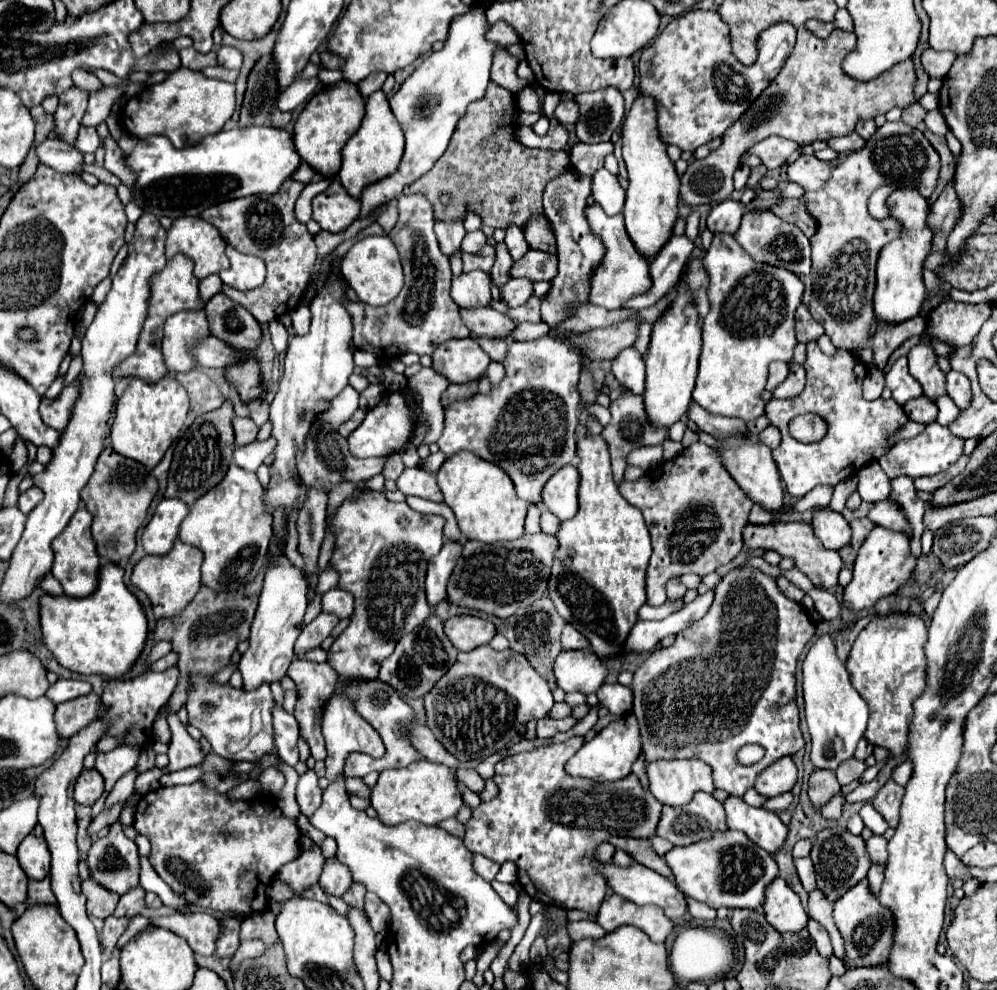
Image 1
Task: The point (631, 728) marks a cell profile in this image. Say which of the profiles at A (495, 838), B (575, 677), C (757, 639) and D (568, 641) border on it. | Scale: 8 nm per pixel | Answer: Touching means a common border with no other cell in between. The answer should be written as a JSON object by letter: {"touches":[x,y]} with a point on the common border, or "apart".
{"A":{"touches":[588,777]},"B":"apart","C":{"touches":[638,729]},"D":"apart"}

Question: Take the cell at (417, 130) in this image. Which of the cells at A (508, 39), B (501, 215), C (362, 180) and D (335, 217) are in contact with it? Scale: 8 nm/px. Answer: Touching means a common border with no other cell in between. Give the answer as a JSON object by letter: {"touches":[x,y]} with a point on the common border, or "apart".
{"A":{"touches":[488,39]},"B":{"touches":[450,138]},"C":{"touches":[402,153]},"D":{"touches":[359,207]}}

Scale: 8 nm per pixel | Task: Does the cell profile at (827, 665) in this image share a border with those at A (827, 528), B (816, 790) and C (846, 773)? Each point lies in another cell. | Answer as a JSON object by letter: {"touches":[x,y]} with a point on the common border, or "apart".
{"A":"apart","B":{"touches":[825,769]},"C":{"touches":[842,762]}}

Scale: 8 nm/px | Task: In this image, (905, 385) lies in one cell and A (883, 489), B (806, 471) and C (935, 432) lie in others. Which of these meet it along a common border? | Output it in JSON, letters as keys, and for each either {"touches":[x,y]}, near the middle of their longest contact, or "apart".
{"A":"apart","B":{"touches":[896,401]},"C":"apart"}

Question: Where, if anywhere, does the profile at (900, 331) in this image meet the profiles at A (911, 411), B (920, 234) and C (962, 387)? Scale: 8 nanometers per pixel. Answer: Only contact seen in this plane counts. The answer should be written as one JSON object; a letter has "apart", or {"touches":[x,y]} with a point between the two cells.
{"A":"apart","B":{"touches":[897,322]},"C":"apart"}

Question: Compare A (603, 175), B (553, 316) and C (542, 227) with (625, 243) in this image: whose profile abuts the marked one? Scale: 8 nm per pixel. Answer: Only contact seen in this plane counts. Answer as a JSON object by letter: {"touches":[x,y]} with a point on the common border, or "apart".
{"A":{"touches":[604,211]},"B":{"touches":[603,247]},"C":"apart"}

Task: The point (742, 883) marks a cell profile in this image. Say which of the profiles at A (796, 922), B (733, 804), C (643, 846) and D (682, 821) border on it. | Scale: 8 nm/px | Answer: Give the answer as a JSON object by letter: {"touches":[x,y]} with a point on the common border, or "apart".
{"A":{"touches":[765,892]},"B":{"touches":[751,840]},"C":{"touches":[669,867]},"D":{"touches":[702,839]}}

